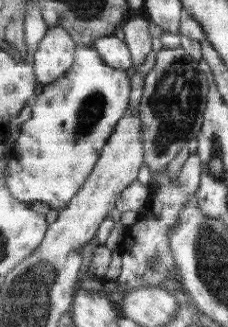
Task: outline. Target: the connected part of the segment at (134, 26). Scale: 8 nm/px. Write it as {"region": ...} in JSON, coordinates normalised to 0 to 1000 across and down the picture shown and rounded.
{"region":[[[605,52],[575,58],[544,80],[553,122],[575,141],[588,177],[605,199],[649,183],[649,171],[675,159],[675,107],[662,83],[662,58]]]}

